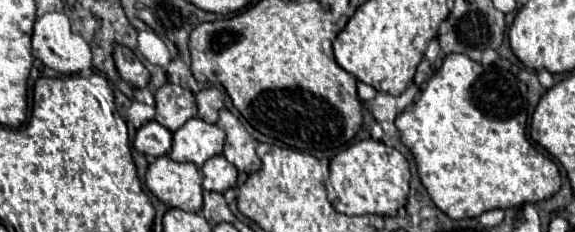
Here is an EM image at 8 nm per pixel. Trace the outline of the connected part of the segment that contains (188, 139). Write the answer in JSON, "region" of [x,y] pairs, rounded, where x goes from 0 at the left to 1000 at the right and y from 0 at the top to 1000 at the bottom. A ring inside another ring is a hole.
{"region":[[[336,504],[301,573],[297,685],[332,694],[343,720],[353,720],[360,685],[388,659],[388,616],[391,565],[384,547],[357,530],[346,504]]]}

